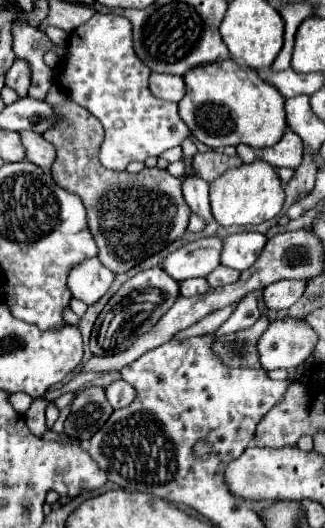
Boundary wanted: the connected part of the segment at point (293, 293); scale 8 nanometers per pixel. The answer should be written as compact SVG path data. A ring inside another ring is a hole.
M290 279L290 281L276 281L262 291L262 301L266 309L272 311L284 311L292 307L304 293L306 281L300 279Z

